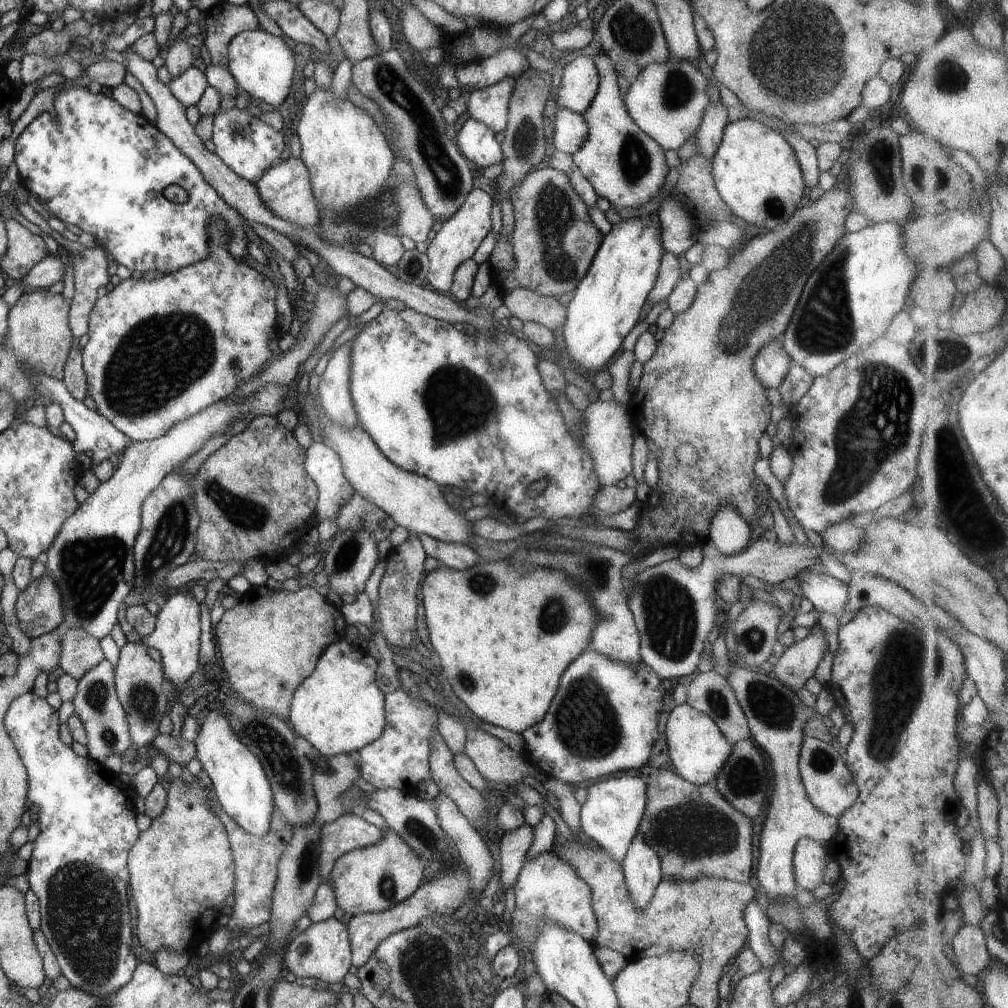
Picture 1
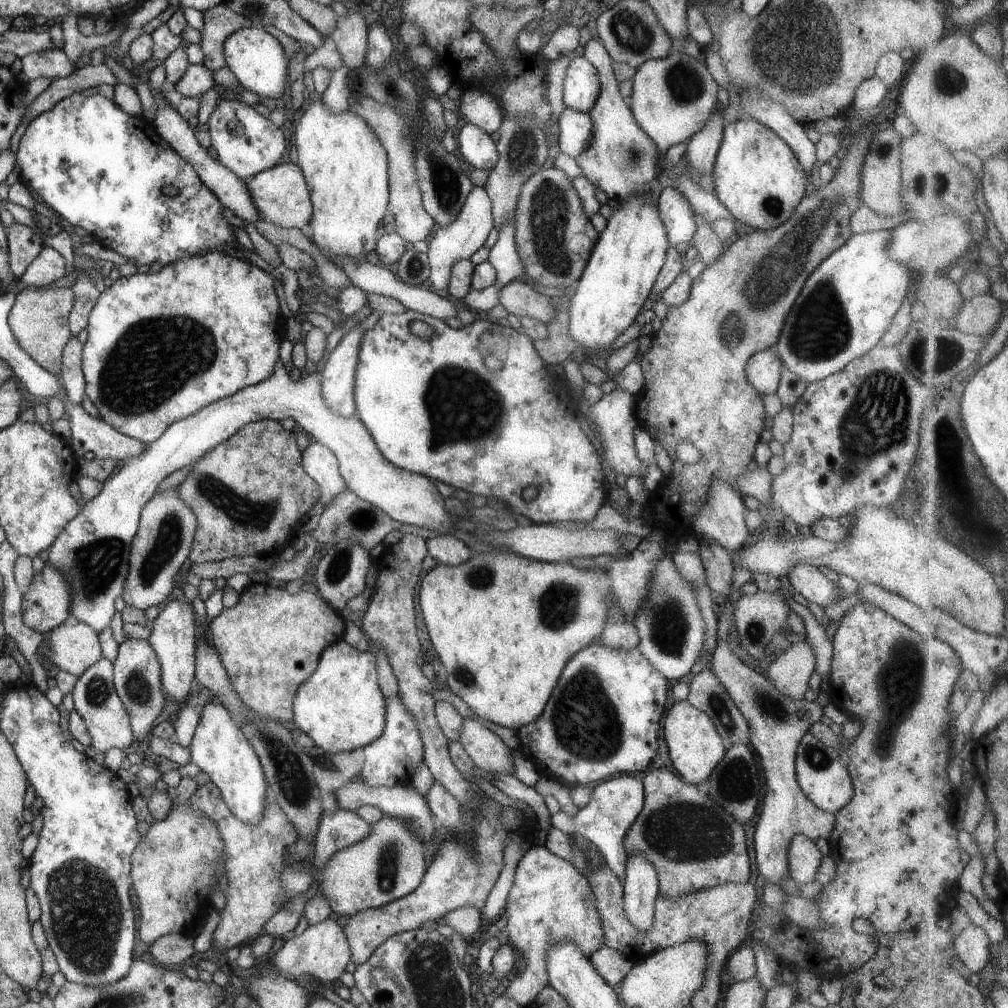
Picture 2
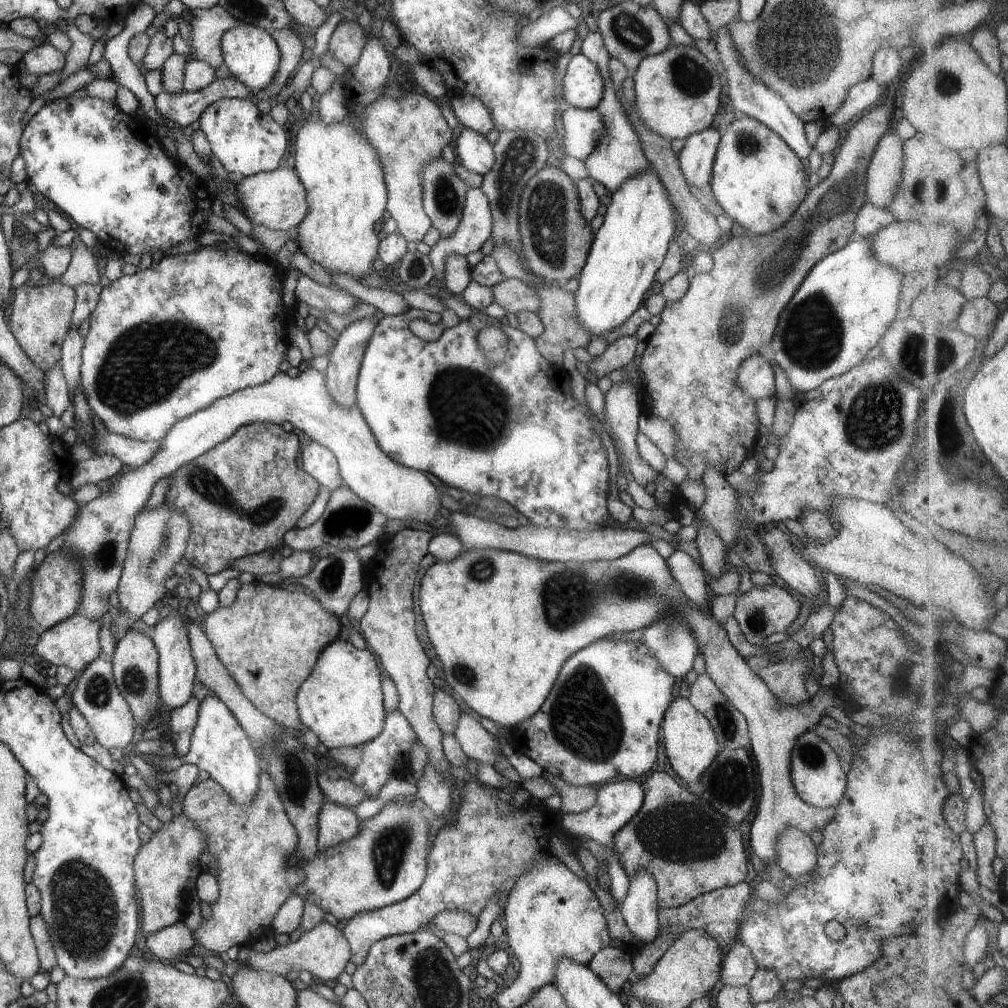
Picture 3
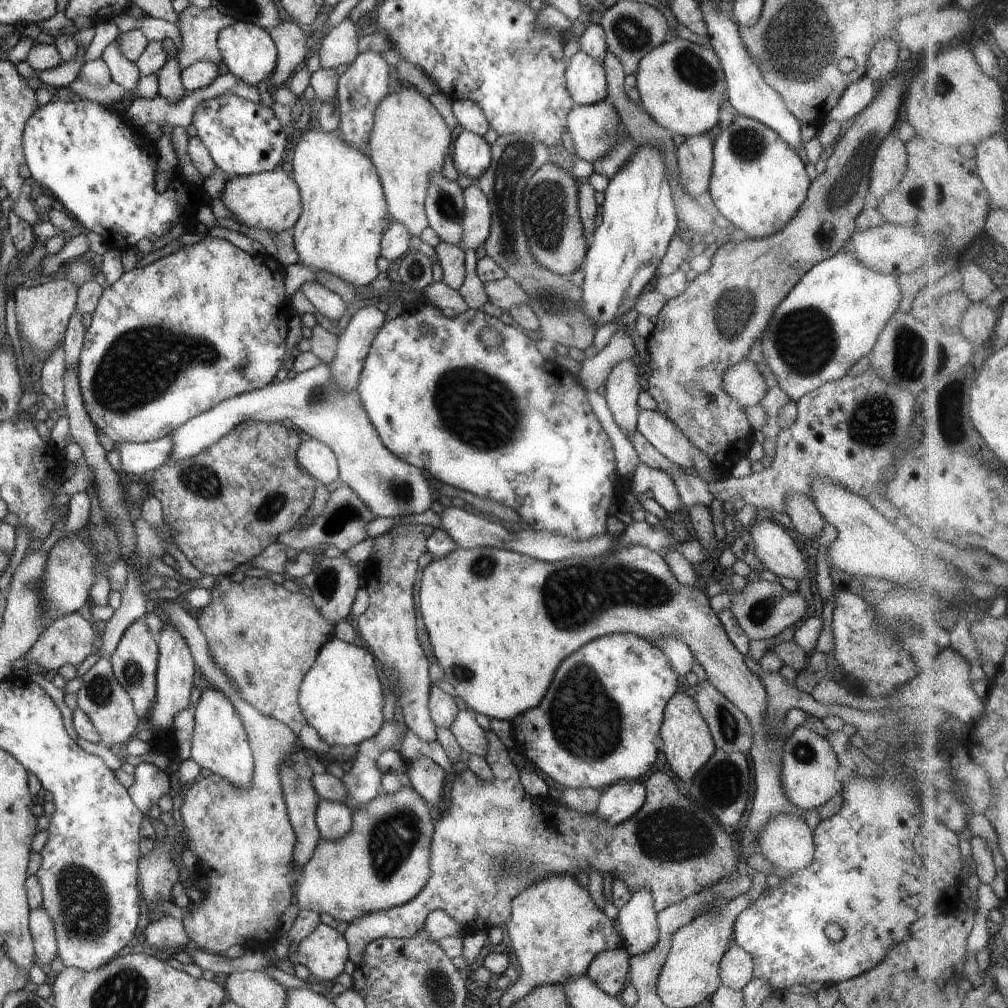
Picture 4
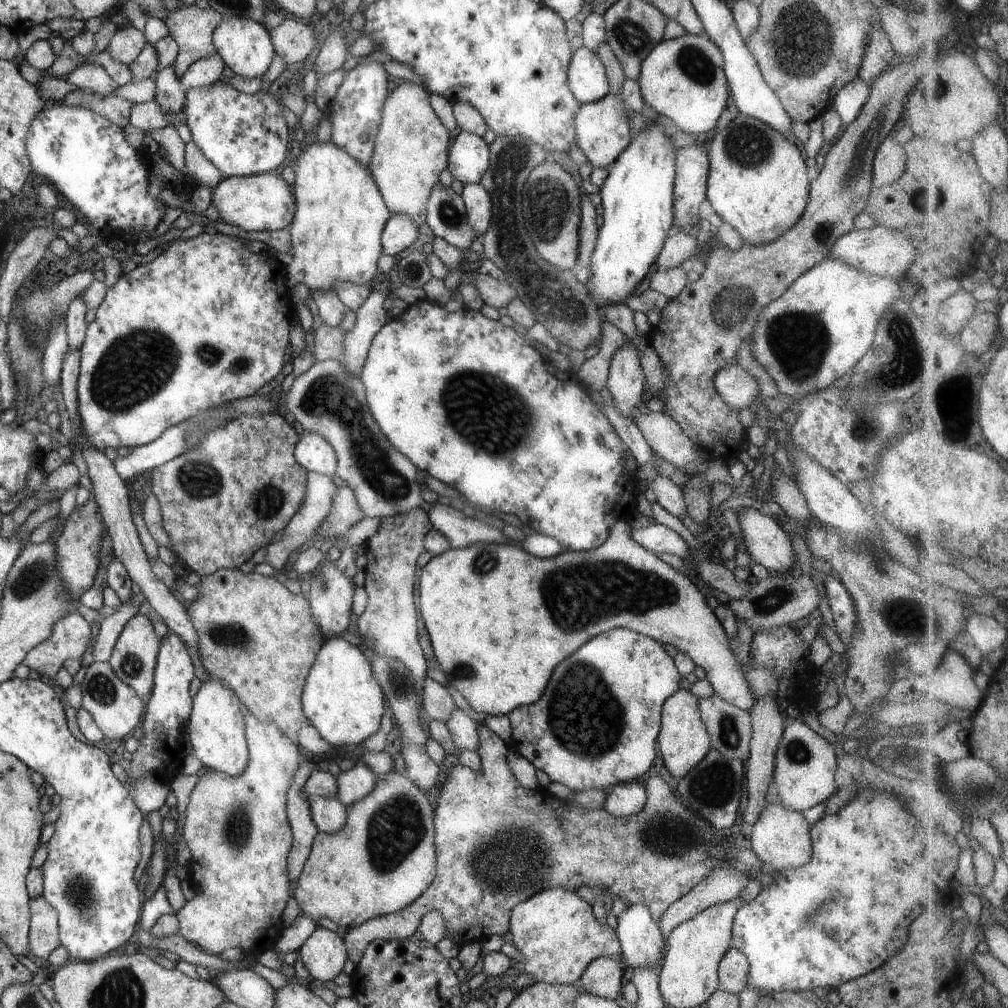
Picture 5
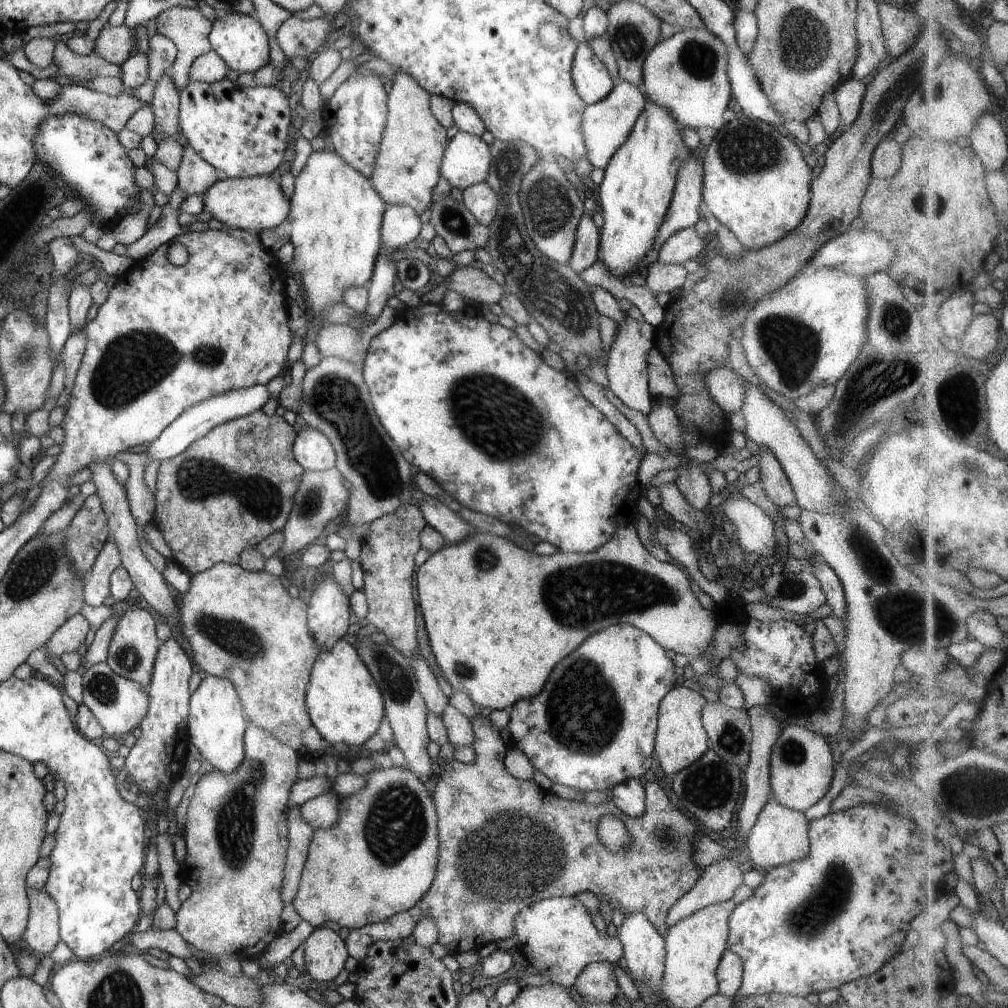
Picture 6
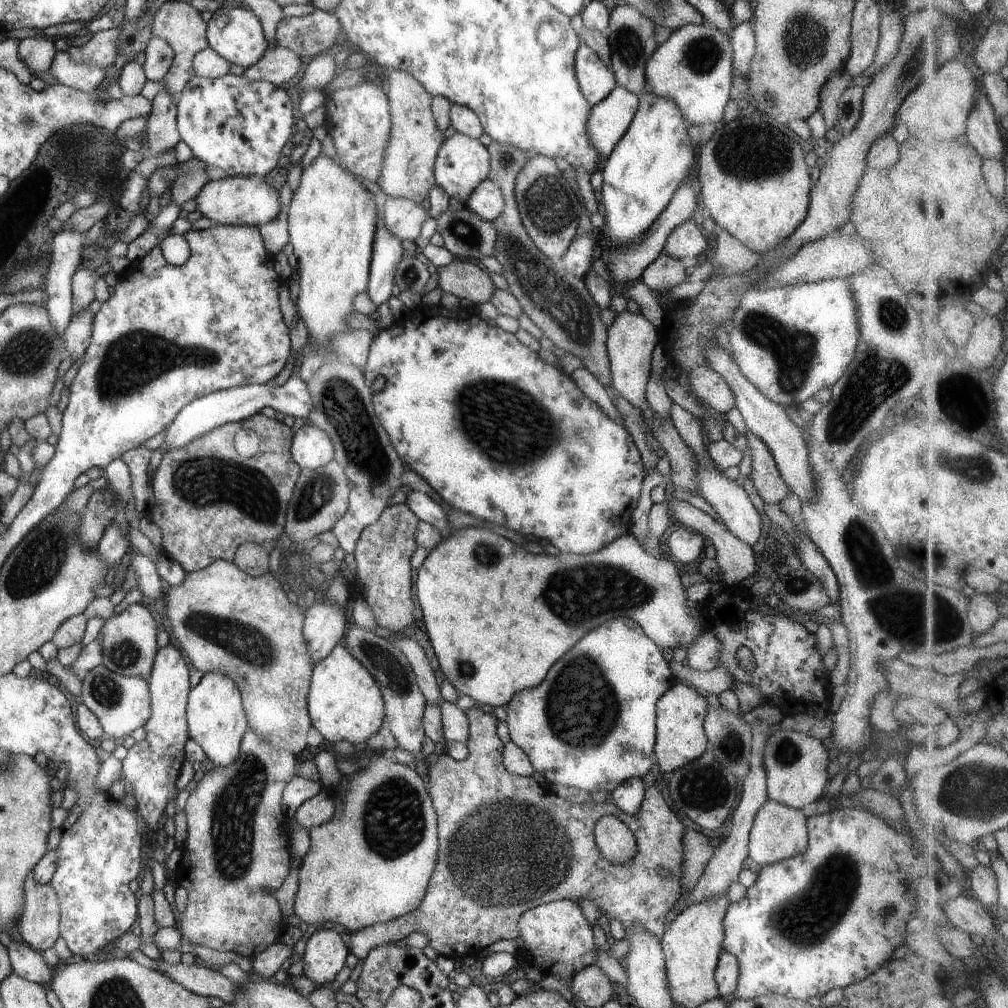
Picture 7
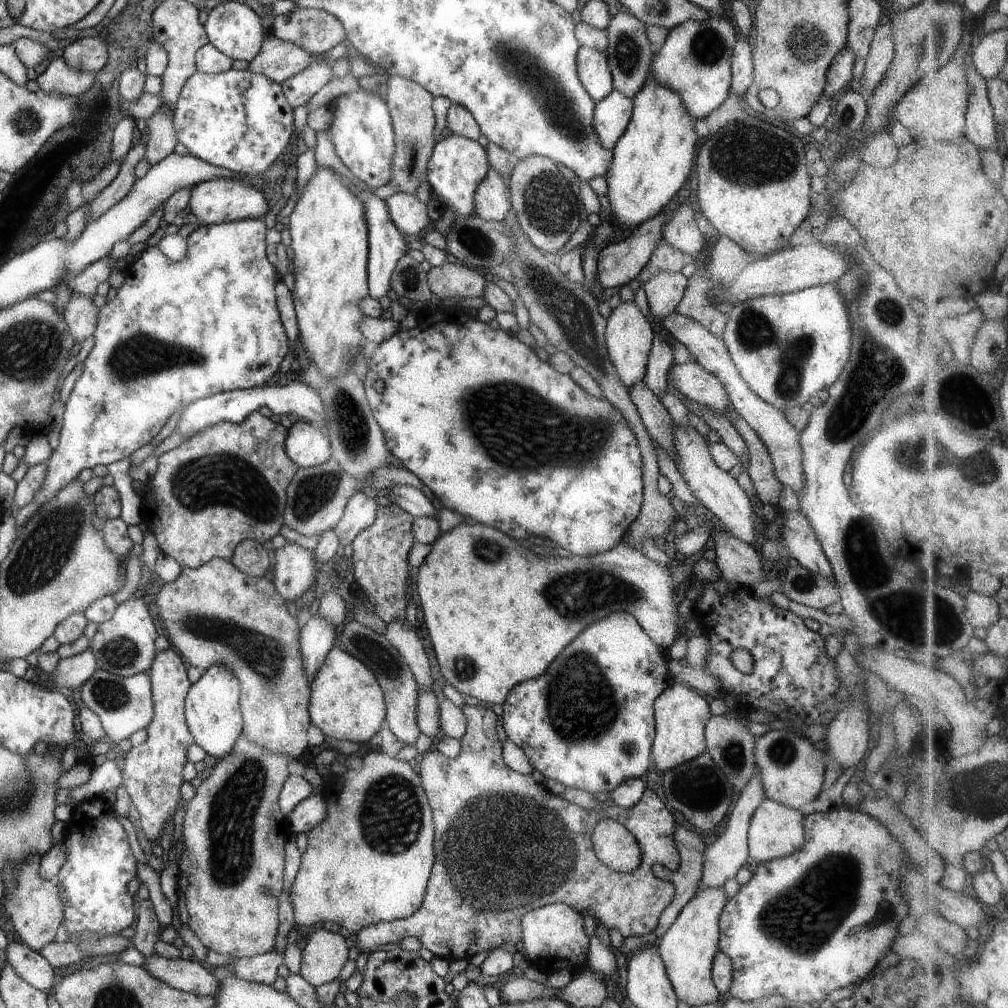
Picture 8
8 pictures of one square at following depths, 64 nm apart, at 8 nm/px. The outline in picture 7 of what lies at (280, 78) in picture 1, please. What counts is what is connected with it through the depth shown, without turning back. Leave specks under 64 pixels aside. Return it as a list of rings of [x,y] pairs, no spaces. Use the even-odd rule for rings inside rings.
[[[219,8],[211,14],[207,14],[205,21],[207,23],[206,37],[208,46],[213,48],[221,58],[225,58],[229,64],[247,68],[253,66],[265,52],[267,41],[265,40],[263,29],[259,19],[249,8]]]

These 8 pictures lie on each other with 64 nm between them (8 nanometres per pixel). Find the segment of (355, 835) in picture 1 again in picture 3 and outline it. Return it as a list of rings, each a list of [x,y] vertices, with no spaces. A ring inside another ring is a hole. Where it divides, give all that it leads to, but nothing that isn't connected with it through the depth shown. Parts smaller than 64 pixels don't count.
[[[324,801],[317,816],[316,850],[323,850],[353,838],[359,832],[357,824],[359,824],[359,818],[352,809]]]

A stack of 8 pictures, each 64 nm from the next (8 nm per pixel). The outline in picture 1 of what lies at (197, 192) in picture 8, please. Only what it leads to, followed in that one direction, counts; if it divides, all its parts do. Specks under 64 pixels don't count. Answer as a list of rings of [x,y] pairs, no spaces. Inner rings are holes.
[[[300,158],[279,160],[275,162],[255,183],[260,200],[264,206],[283,221],[301,227],[318,226],[320,224],[320,208],[318,200],[310,186],[307,168]]]

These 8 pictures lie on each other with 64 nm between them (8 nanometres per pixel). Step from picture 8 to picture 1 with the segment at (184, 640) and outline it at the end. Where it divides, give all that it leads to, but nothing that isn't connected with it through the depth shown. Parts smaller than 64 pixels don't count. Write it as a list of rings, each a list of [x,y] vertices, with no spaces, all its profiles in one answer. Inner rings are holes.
[[[267,583],[265,585],[250,586],[249,589],[240,596],[240,599],[235,602],[231,609],[225,609],[221,620],[217,626],[214,627],[214,638],[219,648],[219,658],[221,663],[219,666],[222,668],[225,687],[234,691],[242,700],[250,703],[255,709],[265,710],[273,715],[277,715],[283,719],[286,718],[288,707],[294,694],[295,688],[313,671],[321,652],[334,641],[344,638],[346,623],[340,614],[339,607],[331,604],[325,597],[321,597],[313,588],[301,585],[300,590],[297,592],[287,592],[280,588]]]

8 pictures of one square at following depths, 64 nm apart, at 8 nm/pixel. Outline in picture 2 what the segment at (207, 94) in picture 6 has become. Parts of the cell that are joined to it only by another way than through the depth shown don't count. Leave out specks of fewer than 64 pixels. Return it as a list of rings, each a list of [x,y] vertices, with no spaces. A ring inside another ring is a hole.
[[[218,100],[206,122],[210,135],[210,145],[215,149],[221,162],[235,177],[247,182],[259,172],[277,165],[285,152],[285,138],[280,128],[256,114],[251,107],[232,100]]]

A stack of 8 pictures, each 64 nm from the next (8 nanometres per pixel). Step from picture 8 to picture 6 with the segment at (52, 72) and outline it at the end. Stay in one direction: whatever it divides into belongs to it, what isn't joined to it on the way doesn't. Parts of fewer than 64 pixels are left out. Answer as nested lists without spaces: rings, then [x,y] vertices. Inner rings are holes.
[[[53,41],[53,63],[58,67],[58,74],[79,79],[88,79],[95,75],[117,78],[121,81],[119,65],[107,63],[94,53],[77,55],[67,48],[66,42]]]

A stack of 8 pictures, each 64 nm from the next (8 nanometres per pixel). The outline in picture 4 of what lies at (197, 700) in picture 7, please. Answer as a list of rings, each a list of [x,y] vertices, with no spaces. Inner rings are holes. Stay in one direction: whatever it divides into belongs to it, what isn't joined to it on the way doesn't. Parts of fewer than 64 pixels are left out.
[[[210,687],[199,696],[194,711],[188,758],[235,789],[248,790],[251,787],[254,759],[242,723],[227,698]]]

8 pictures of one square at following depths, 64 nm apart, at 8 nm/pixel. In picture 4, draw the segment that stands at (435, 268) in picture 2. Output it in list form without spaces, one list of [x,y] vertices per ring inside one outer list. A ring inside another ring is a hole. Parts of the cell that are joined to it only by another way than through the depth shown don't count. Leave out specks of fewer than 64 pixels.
[[[477,186],[462,190],[464,214],[457,248],[476,250],[485,243],[490,232],[490,209],[487,198]]]

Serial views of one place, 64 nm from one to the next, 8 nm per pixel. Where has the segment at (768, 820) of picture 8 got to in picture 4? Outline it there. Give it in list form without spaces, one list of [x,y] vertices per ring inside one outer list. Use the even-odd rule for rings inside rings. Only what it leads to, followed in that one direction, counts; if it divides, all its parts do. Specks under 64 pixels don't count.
[[[780,815],[772,819],[755,839],[763,857],[781,874],[804,870],[811,864],[815,851],[812,832],[803,819]]]

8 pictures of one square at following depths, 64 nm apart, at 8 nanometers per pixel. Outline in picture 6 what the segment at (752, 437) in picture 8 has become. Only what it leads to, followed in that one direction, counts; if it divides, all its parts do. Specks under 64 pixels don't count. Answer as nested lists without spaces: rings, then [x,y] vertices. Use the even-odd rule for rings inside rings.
[[[770,450],[760,453],[757,468],[759,469],[759,480],[762,482],[766,497],[771,500],[773,505],[780,509],[797,503],[793,488]]]

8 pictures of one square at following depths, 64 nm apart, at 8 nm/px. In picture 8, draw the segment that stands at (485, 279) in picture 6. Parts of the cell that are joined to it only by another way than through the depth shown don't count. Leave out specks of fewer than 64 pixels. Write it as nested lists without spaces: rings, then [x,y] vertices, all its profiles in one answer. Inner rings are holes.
[[[445,262],[427,269],[427,282],[432,295],[444,298],[482,298],[485,288],[483,272],[462,263]]]

